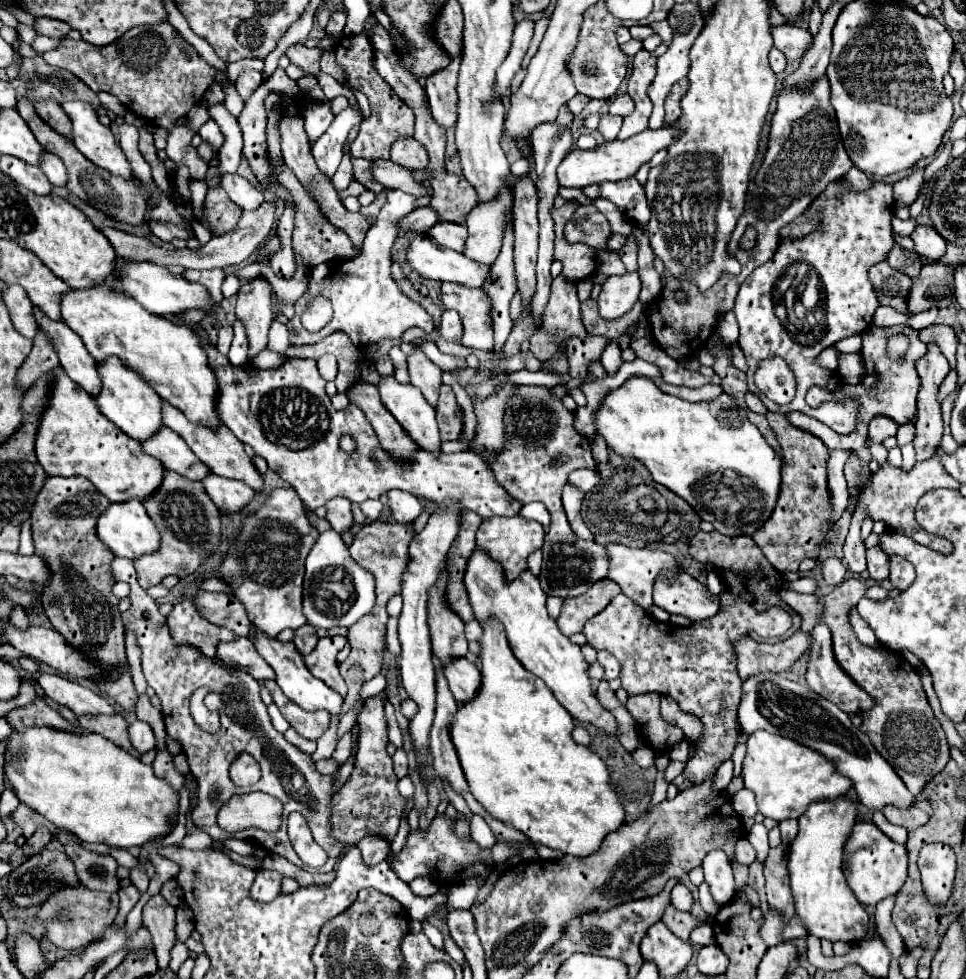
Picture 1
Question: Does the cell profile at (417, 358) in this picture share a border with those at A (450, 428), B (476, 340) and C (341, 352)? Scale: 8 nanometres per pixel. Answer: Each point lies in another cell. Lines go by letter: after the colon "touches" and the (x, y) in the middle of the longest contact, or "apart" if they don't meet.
A: touches (438, 396)
B: apart
C: apart

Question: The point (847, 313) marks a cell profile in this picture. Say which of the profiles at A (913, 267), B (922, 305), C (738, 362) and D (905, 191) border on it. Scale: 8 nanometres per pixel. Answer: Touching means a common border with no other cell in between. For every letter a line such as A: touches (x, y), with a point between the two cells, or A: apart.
A: touches (889, 252)
B: apart
C: touches (744, 355)
D: touches (892, 196)

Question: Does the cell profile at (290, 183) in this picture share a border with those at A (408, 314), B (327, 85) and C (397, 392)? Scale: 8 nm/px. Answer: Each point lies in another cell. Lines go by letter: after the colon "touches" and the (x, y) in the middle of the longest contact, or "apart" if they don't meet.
A: touches (336, 259)
B: apart
C: apart

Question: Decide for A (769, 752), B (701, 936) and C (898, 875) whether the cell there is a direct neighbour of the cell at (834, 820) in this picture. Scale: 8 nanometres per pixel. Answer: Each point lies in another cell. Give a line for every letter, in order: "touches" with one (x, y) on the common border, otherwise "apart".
A: touches (821, 801)
B: apart
C: touches (843, 870)

